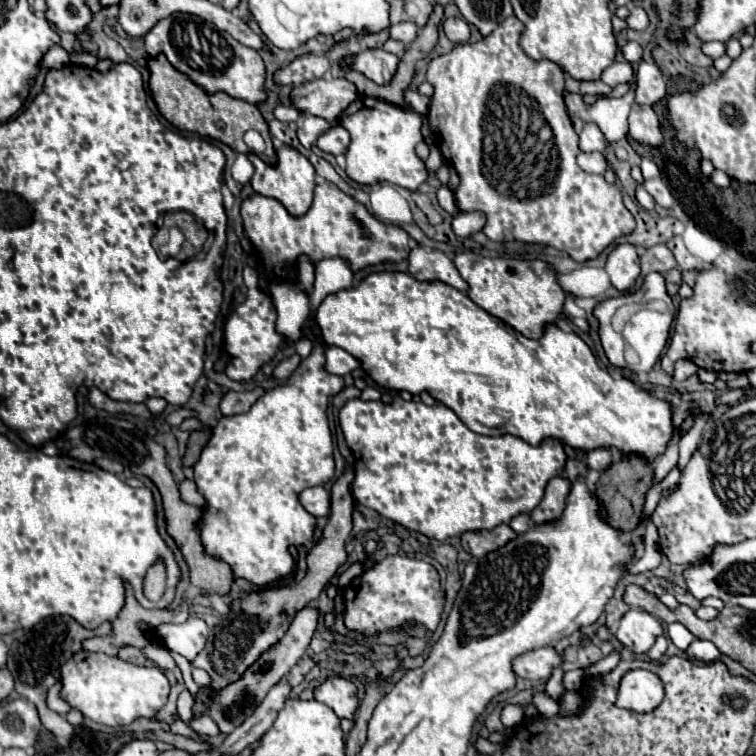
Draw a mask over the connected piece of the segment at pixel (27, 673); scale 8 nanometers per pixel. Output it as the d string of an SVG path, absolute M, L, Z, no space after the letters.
M52 616L52 618L46 618L46 620L38 622L36 628L38 628L38 638L36 638L36 630L28 630L24 634L24 638L16 638L10 644L10 650L8 650L8 670L10 670L10 674L12 674L12 678L16 682L16 692L38 708L42 726L46 730L50 730L56 738L62 738L64 742L72 742L74 728L66 722L64 716L52 712L46 706L46 692L48 692L50 686L54 686L58 682L58 678L60 678L60 666L68 658L72 658L72 654L76 654L76 652L82 650L82 642L86 638L110 634L112 624L110 622L104 622L96 630L86 630L86 628L82 628L70 616Z

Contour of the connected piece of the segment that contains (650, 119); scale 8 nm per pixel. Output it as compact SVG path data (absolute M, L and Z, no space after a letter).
M632 104L632 110L630 110L630 118L628 118L628 124L630 124L630 136L636 140L636 142L642 142L642 144L648 144L648 146L660 146L663 144L663 135L658 124L658 116L654 114L654 110L646 104Z

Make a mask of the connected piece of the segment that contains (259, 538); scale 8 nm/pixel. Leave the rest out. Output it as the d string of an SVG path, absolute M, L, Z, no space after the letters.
M316 344L312 354L304 358L288 378L286 386L268 390L246 414L224 416L212 428L212 436L194 466L194 480L200 494L206 498L200 532L206 552L228 562L236 576L242 576L256 586L276 584L290 577L295 566L288 546L308 546L316 524L316 518L300 506L298 494L308 486L326 484L334 476L334 446L326 410L330 392L340 392L344 380L342 376L328 374L324 370L324 362L324 348L322 344Z

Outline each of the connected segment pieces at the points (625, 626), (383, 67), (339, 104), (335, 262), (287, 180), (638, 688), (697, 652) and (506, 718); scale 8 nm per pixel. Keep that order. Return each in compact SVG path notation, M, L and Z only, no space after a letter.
M630 608L620 620L616 638L626 648L634 648L636 652L648 652L656 636L660 636L662 632L664 632L662 622L654 614Z
M368 48L358 54L344 56L340 64L344 70L346 68L356 70L364 74L368 80L384 86L392 80L392 76L398 70L398 56L392 52L386 52L384 48Z
M327 72L319 80L294 86L290 92L290 102L302 114L312 114L334 122L340 110L344 110L344 106L348 106L356 96L358 90L352 82L344 77L334 78L331 72Z
M332 258L332 260L322 260L316 264L316 282L314 282L314 292L310 294L310 306L312 312L316 306L328 296L338 290L350 288L354 280L354 272L350 268L350 262L346 258Z
M284 144L280 150L276 150L276 156L278 156L278 162L274 166L270 166L270 164L262 162L256 154L252 154L252 152L248 154L248 160L254 164L254 170L256 170L252 176L252 188L262 196L280 200L292 216L302 216L312 204L312 190L316 186L314 166L310 164L310 160L306 156L302 156L296 148L292 148L288 144Z
M630 670L622 682L618 692L618 706L629 708L638 713L649 713L664 700L664 684L650 670Z
M694 640L690 644L690 648L686 650L686 654L690 658L700 660L700 662L714 662L720 656L720 650L712 642L708 642L708 640Z
M506 704L502 708L500 720L502 720L504 728L512 728L512 726L516 726L516 724L520 724L524 720L524 714L526 714L524 706L520 706L520 704Z

